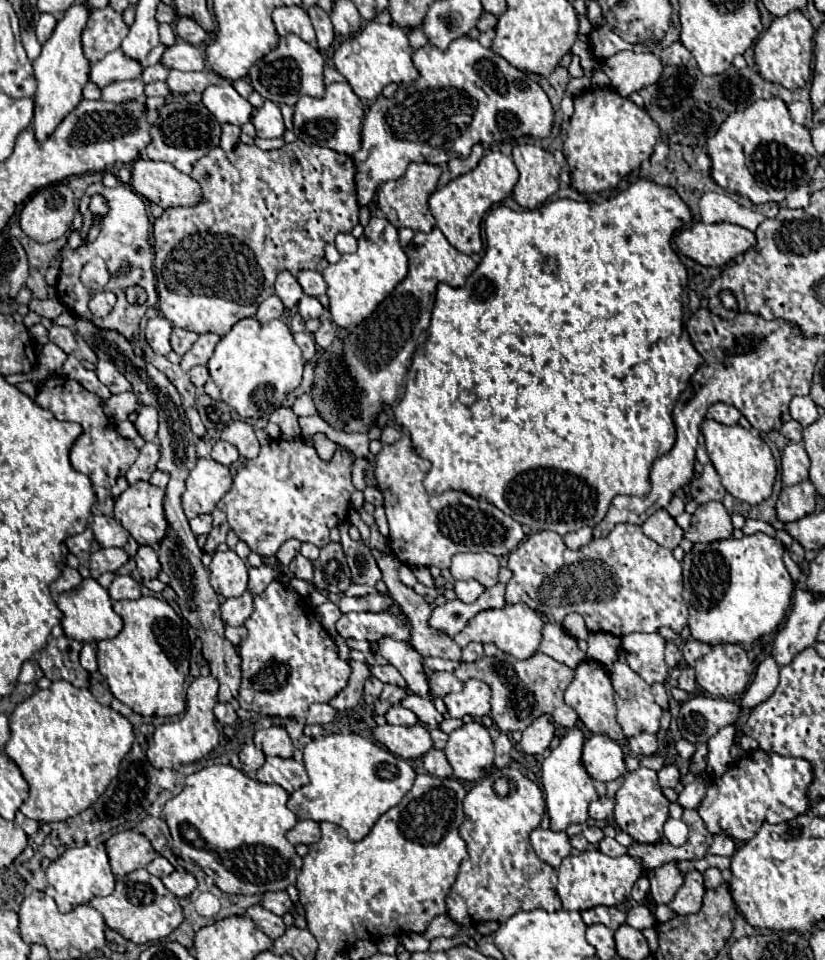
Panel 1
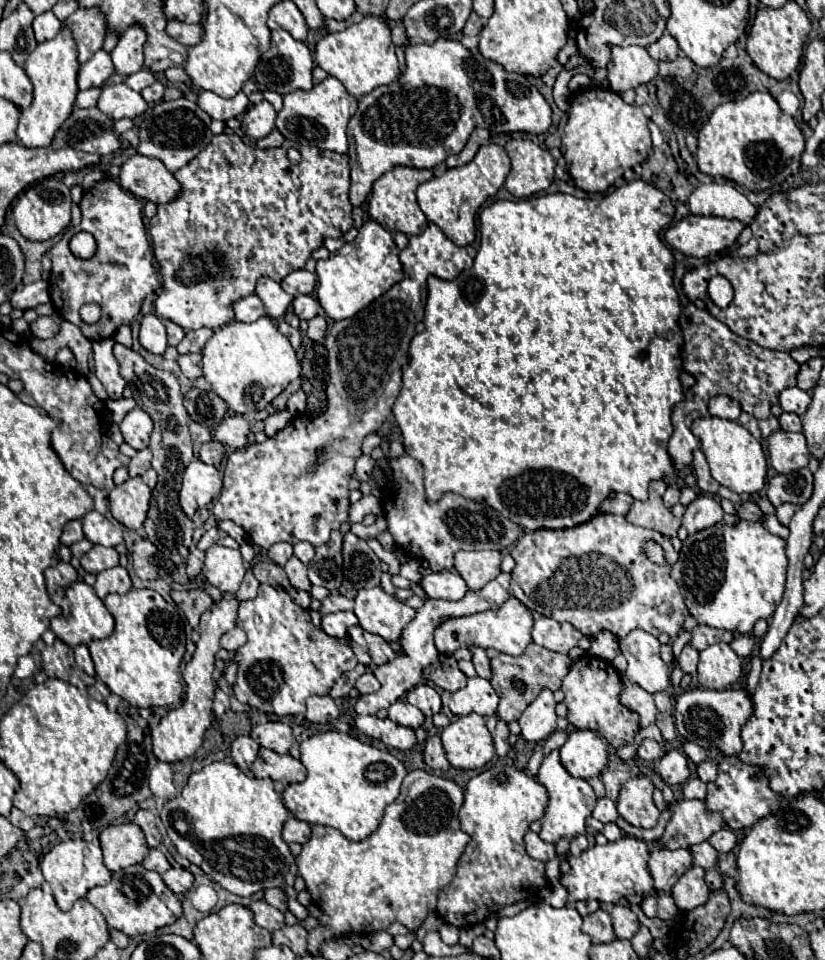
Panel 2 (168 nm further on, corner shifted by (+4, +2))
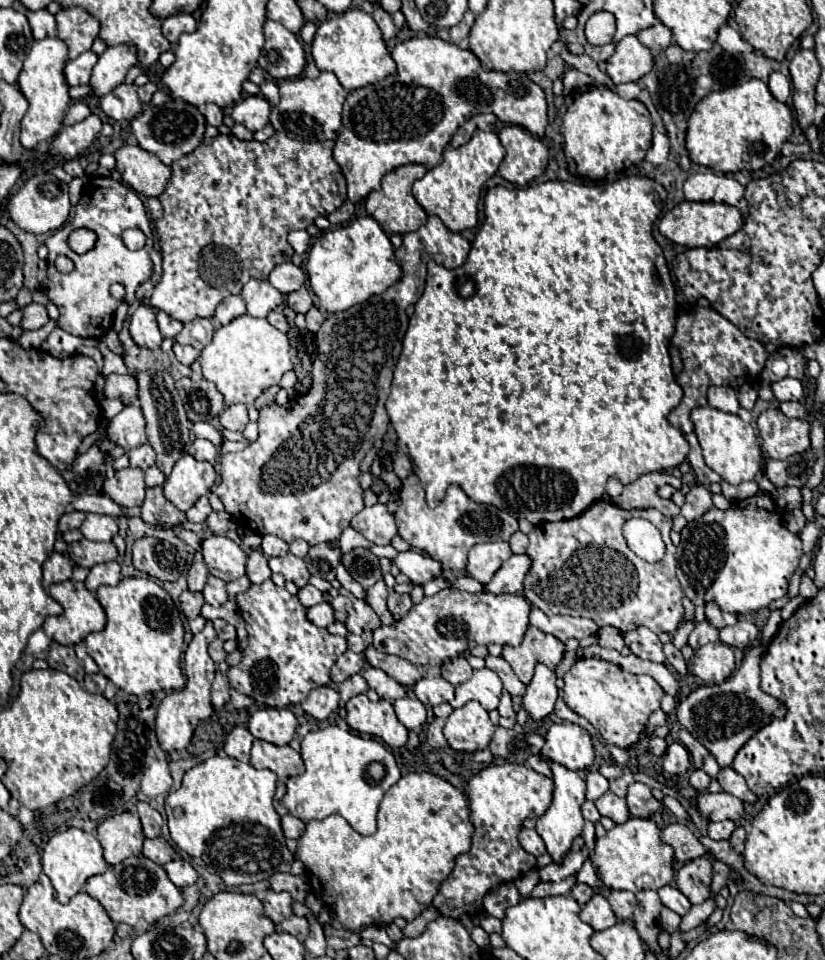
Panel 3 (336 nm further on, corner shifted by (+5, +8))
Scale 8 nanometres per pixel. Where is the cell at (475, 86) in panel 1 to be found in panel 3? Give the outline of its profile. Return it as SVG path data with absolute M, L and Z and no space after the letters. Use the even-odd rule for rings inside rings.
M420 35L394 45L392 59L398 65L396 81L380 81L380 83L350 91L344 103L342 131L336 139L334 159L346 177L348 199L352 203L362 201L370 191L378 191L380 179L388 171L400 165L408 165L408 163L422 163L426 167L440 165L444 147L450 143L458 127L472 115L492 113L502 123L520 125L538 137L544 135L544 129L548 125L546 97L544 97L544 91L536 83L532 83L526 75L486 71L482 69L478 57L472 51L460 49L454 43L442 41L438 37L428 37L428 35Z

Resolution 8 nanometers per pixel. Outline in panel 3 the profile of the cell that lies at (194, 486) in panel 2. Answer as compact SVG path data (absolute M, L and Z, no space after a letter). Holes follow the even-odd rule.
M184 455L164 483L164 495L180 509L188 511L202 495L208 495L216 483L216 471L208 461Z

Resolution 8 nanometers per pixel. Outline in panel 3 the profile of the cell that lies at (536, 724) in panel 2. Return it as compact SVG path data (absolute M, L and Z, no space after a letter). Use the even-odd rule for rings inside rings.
M538 665L536 673L524 693L524 709L532 721L542 721L554 713L554 703L558 699L556 675L546 665Z

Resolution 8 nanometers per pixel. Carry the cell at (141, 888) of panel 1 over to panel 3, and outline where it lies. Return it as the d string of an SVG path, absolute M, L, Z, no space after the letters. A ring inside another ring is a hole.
M144 855L128 857L126 861L108 867L106 873L90 877L86 881L84 889L88 895L92 895L94 899L100 901L100 905L106 909L108 917L114 923L126 923L126 925L136 925L140 919L154 923L154 921L162 919L164 915L174 913L184 903L182 893L168 879L166 871Z

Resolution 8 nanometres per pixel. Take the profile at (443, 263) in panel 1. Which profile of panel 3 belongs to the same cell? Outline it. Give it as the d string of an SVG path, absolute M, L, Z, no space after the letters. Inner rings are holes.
M428 217L426 225L404 235L404 243L394 253L402 267L400 281L390 285L384 293L370 297L366 303L354 305L344 313L328 315L318 331L318 357L312 369L310 393L292 399L286 407L270 405L260 409L258 441L244 451L226 453L220 459L222 479L214 493L220 497L226 513L230 513L236 523L242 521L260 535L278 535L286 543L304 539L310 545L316 545L340 537L344 527L350 525L352 517L364 509L364 491L360 487L358 467L364 455L372 449L374 439L382 437L390 425L384 403L390 395L392 371L402 353L402 339L408 329L406 309L422 295L426 261L432 259L446 269L456 269L466 261L468 253L470 243L460 233L452 233L438 217Z

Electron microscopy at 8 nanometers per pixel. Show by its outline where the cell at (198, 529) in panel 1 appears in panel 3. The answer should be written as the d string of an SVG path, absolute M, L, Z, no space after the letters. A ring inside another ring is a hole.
M200 497L200 499L194 503L194 507L186 511L186 517L188 517L188 521L192 521L192 523L204 523L210 513L212 513L212 507L210 507L210 503L208 503L208 497Z

